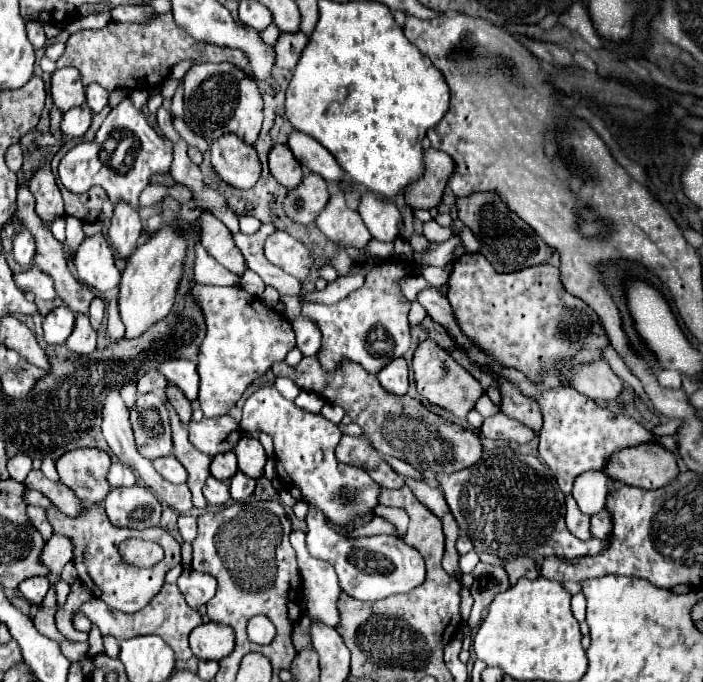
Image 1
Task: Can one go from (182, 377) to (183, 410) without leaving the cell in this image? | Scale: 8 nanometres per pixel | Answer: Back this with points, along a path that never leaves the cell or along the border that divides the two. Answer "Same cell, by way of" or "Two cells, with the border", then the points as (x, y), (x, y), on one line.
Two cells, with the border (168, 384), (176, 385), (183, 392), (183, 395), (186, 395), (187, 399), (194, 404)

